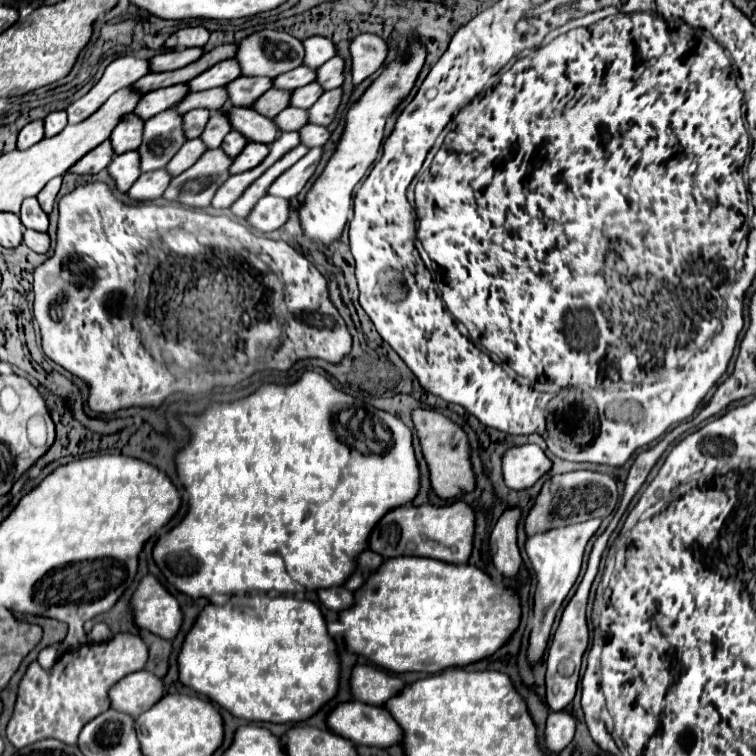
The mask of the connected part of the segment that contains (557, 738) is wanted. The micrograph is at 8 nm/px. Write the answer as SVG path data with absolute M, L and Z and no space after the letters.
M552 712L546 722L544 744L550 752L564 750L576 734L576 716L570 712Z

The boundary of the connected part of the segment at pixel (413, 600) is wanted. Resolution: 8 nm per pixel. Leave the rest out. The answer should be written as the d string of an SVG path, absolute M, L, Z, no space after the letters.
M390 558L368 582L354 592L356 604L340 612L340 622L346 626L346 646L372 660L374 664L402 672L442 672L454 666L468 666L498 652L516 632L522 616L516 590L506 588L486 572L470 564L448 564L432 558Z

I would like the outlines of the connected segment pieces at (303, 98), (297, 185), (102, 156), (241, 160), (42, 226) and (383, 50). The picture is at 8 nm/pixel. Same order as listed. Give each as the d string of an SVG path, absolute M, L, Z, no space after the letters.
M318 82L302 86L302 88L292 92L292 106L296 106L296 108L310 108L322 96L322 92L324 92L324 88Z
M312 148L298 164L294 164L288 172L284 172L272 186L270 186L270 194L272 196L280 196L280 198L294 198L298 196L304 186L308 184L308 180L314 176L316 166L322 158L322 148Z
M106 140L98 148L88 152L80 162L76 162L76 166L70 168L70 172L74 172L74 174L98 174L98 172L108 168L108 164L114 156L116 156L116 152L112 148L112 142Z
M250 142L250 144L242 150L242 154L232 160L230 172L232 172L232 174L240 174L240 172L244 172L244 170L256 168L266 156L268 156L268 146L266 146L266 144Z
M26 198L22 204L22 212L20 212L20 220L26 228L38 230L38 232L48 232L48 214L40 208L36 198Z
M360 34L350 44L352 54L352 80L354 84L362 84L370 78L378 68L384 66L388 56L388 42L376 34Z

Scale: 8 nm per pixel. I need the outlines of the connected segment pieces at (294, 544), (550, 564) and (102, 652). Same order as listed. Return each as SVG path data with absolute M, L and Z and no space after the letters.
M306 372L298 382L290 384L290 386L282 386L282 384L264 384L256 390L256 394L248 396L248 398L242 398L242 400L236 400L236 402L228 402L228 404L212 404L208 406L206 412L202 412L200 416L182 416L184 424L190 428L192 432L192 442L176 456L176 466L178 466L178 474L180 474L180 480L186 488L186 496L188 496L188 516L178 524L174 526L172 530L166 530L156 546L154 546L154 560L158 564L158 568L162 570L162 574L166 576L166 580L178 588L180 592L192 596L192 598L208 598L212 594L246 594L246 592L270 592L270 590L276 590L280 594L296 594L296 592L316 592L316 590L322 590L322 588L334 588L334 586L344 586L344 582L352 576L352 572L356 570L356 560L360 556L360 552L364 552L368 548L368 536L372 534L372 530L376 528L376 524L384 518L384 514L388 514L388 510L394 510L398 506L408 506L414 502L414 498L418 496L420 492L420 466L418 466L418 460L416 460L416 454L414 454L414 446L412 446L412 430L396 416L388 414L388 412L382 412L370 404L364 404L362 400L350 396L350 394L344 394L342 390L334 388L330 380L326 380L324 376L320 376L318 372Z
M594 518L594 520L582 522L582 524L556 528L552 532L540 532L540 534L528 538L526 552L532 560L532 568L538 578L538 588L536 588L536 596L534 596L534 628L530 634L530 652L528 652L530 664L536 664L542 658L542 654L546 650L548 636L550 636L552 622L556 618L556 612L562 606L564 598L568 596L570 588L574 586L574 582L580 574L580 568L582 568L584 548L586 548L588 540L596 534L600 524L602 524L602 520Z
M116 634L110 642L86 644L76 652L66 652L52 670L42 670L38 662L32 662L18 688L14 716L6 730L8 740L16 748L24 748L44 738L76 744L80 728L110 708L110 688L124 676L142 670L146 662L148 646L134 634Z

